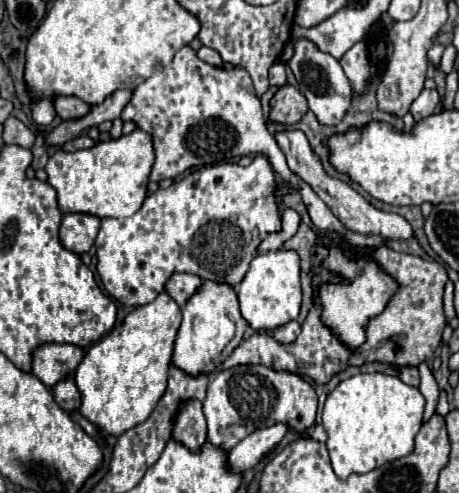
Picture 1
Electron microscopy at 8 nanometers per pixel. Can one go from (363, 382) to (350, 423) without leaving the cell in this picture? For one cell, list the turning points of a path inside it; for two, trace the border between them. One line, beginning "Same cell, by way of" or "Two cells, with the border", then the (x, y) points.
Same cell, by way of (358, 402)

